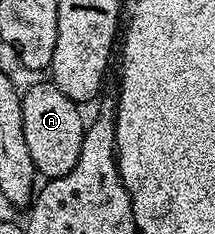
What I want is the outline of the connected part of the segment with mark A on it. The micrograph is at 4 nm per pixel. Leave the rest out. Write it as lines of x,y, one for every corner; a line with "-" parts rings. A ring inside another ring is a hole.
53,82
35,84
22,93
23,125
25,143
29,146
29,155
35,163
35,171
40,177
52,180
61,178
77,166
77,154
81,154
81,142
85,127
85,116
79,113
80,105
70,100

